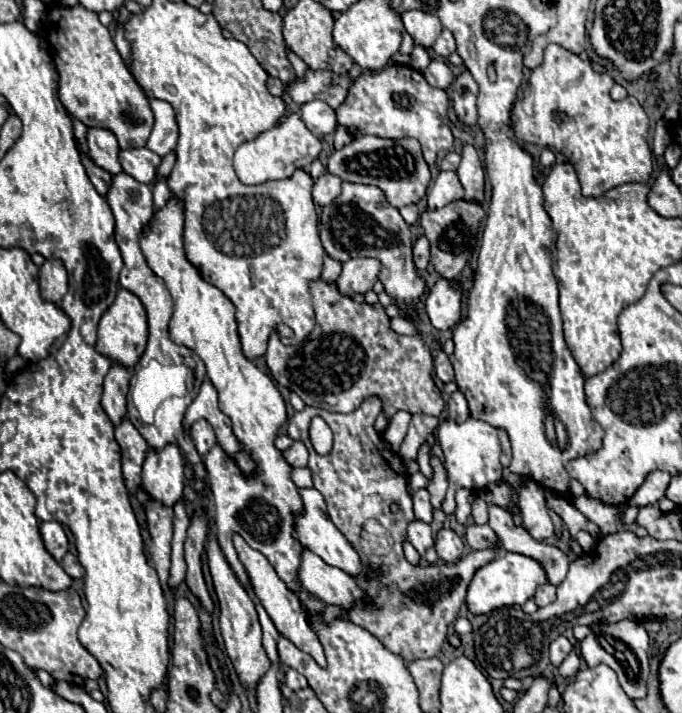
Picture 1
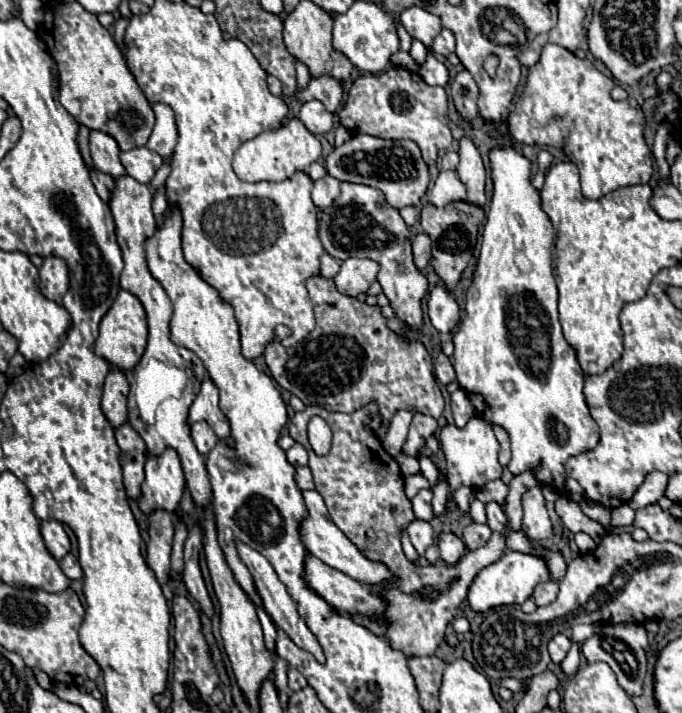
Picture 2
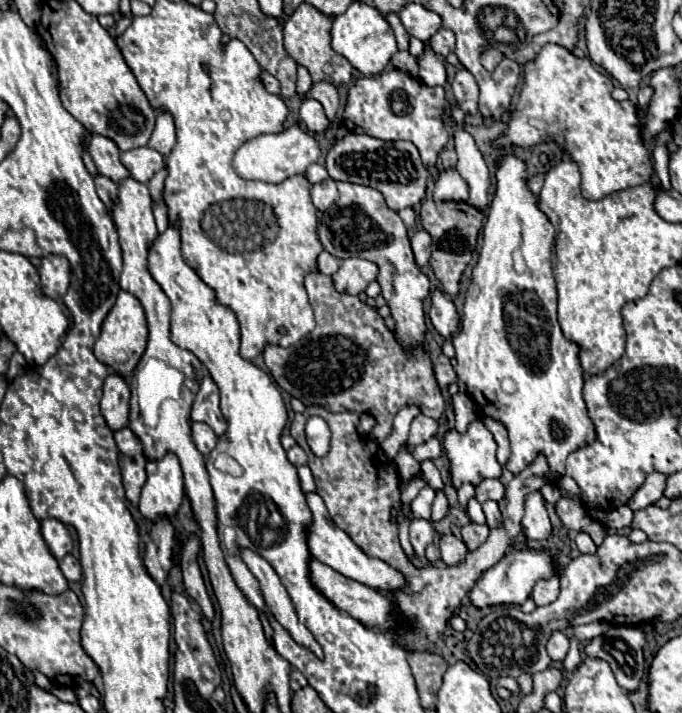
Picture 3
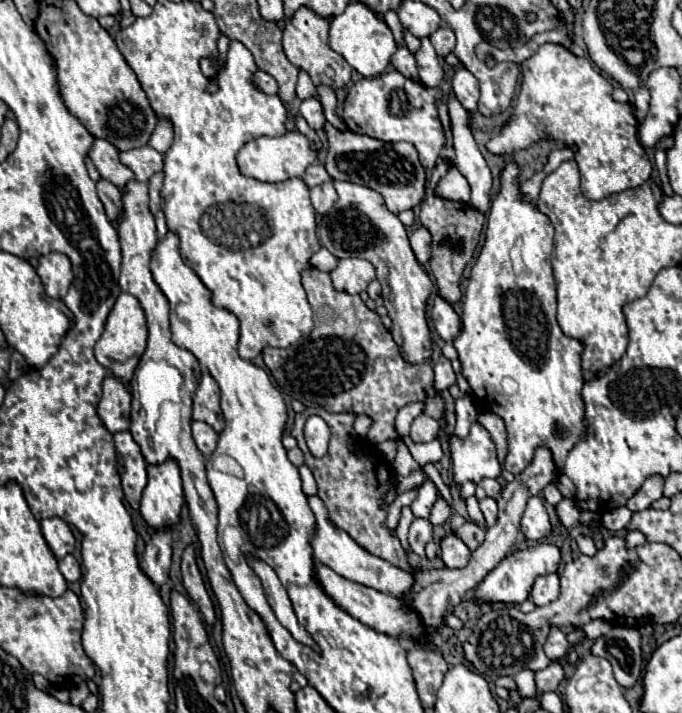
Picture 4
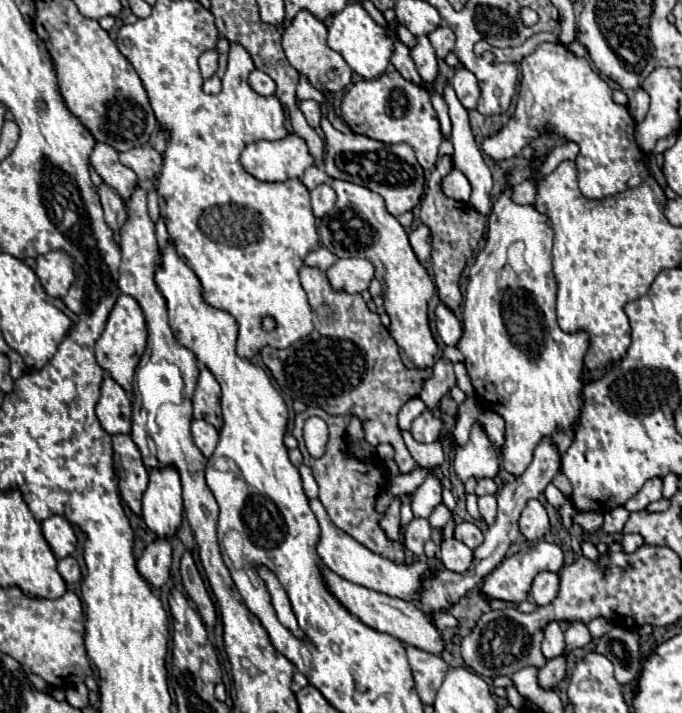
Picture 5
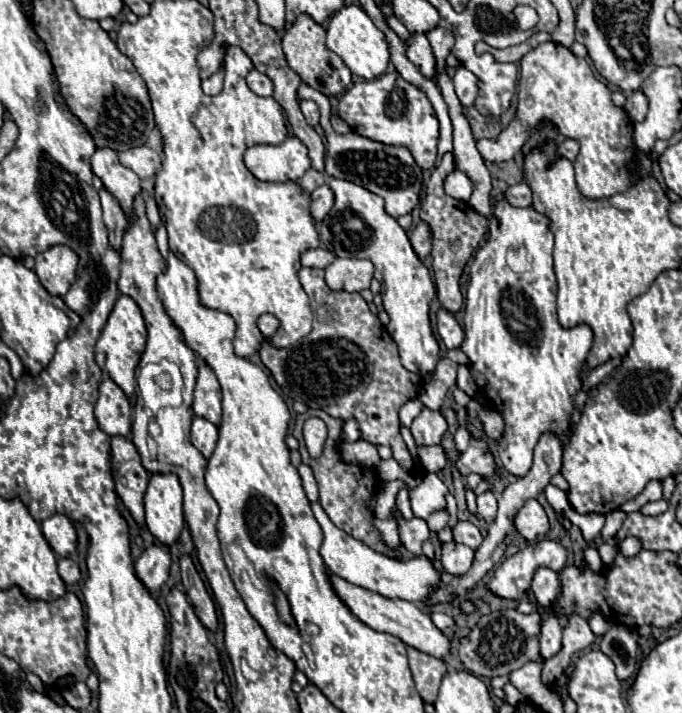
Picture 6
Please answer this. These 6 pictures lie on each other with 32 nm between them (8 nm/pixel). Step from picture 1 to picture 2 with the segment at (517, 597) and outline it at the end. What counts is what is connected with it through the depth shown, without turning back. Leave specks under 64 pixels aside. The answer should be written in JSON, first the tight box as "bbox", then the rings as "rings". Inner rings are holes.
{"bbox":[468,550,550,612],"rings":[[[506,550],[496,564],[490,564],[488,568],[484,568],[484,572],[480,572],[480,576],[476,576],[468,592],[468,602],[470,608],[476,612],[484,612],[492,606],[502,606],[502,604],[524,604],[526,598],[532,596],[534,586],[544,580],[550,580],[546,558],[536,554]]]}

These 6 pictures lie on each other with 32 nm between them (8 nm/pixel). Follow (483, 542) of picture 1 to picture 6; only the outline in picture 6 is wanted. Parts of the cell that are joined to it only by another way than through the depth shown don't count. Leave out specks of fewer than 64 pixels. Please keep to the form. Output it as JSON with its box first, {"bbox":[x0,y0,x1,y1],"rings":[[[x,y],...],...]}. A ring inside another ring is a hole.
{"bbox":[452,522,482,550],"rings":[[[456,522],[456,526],[452,528],[452,536],[456,542],[466,544],[472,550],[476,550],[482,544],[482,534],[472,522]]]}

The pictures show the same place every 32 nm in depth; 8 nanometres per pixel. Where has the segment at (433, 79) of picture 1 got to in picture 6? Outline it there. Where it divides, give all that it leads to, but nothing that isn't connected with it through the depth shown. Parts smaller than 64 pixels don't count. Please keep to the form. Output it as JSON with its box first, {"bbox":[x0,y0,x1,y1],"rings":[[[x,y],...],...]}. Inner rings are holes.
{"bbox":[404,34,436,78],"rings":[[[410,34],[408,40],[404,40],[404,48],[406,48],[406,56],[408,60],[428,78],[434,76],[434,66],[436,66],[436,60],[432,56],[432,48],[426,40],[424,34]]]}

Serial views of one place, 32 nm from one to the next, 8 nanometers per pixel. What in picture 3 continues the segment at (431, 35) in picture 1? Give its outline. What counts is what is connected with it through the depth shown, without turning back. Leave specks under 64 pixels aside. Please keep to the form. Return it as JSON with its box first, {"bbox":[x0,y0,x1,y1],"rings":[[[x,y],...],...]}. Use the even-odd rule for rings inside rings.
{"bbox":[398,2,442,42],"rings":[[[408,2],[400,12],[398,12],[406,32],[410,36],[416,36],[420,38],[422,42],[424,40],[430,40],[442,26],[442,20],[436,12],[424,8],[422,4],[414,4],[414,2]]]}

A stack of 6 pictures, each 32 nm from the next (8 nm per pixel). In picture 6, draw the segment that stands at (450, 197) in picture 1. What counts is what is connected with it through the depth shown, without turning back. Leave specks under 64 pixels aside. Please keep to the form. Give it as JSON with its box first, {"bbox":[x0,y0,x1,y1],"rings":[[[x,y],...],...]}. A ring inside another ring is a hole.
{"bbox":[444,170,474,202],"rings":[[[454,170],[448,180],[444,180],[444,188],[446,192],[456,198],[456,200],[462,200],[462,202],[468,202],[470,196],[472,196],[472,190],[474,190],[474,182],[472,178],[462,172],[462,170]]]}

